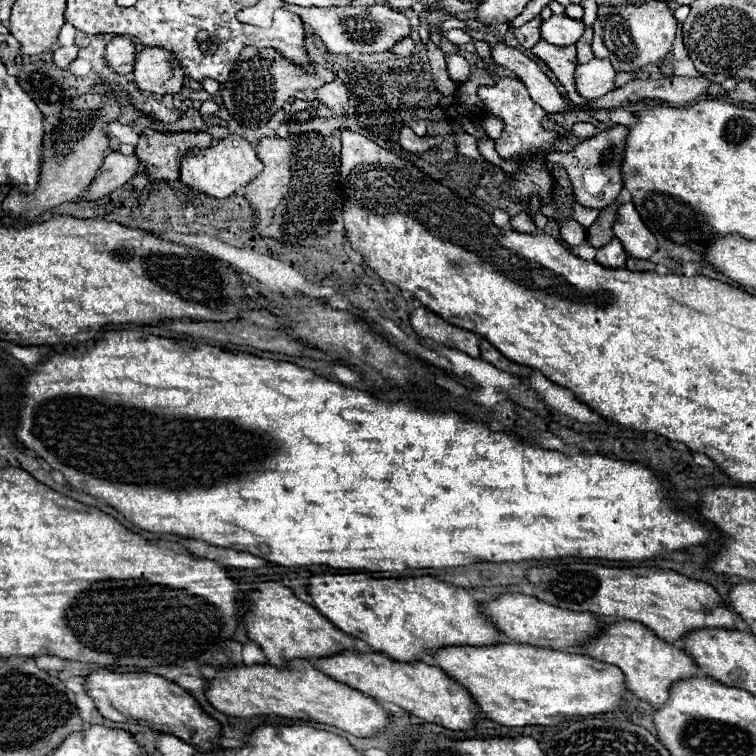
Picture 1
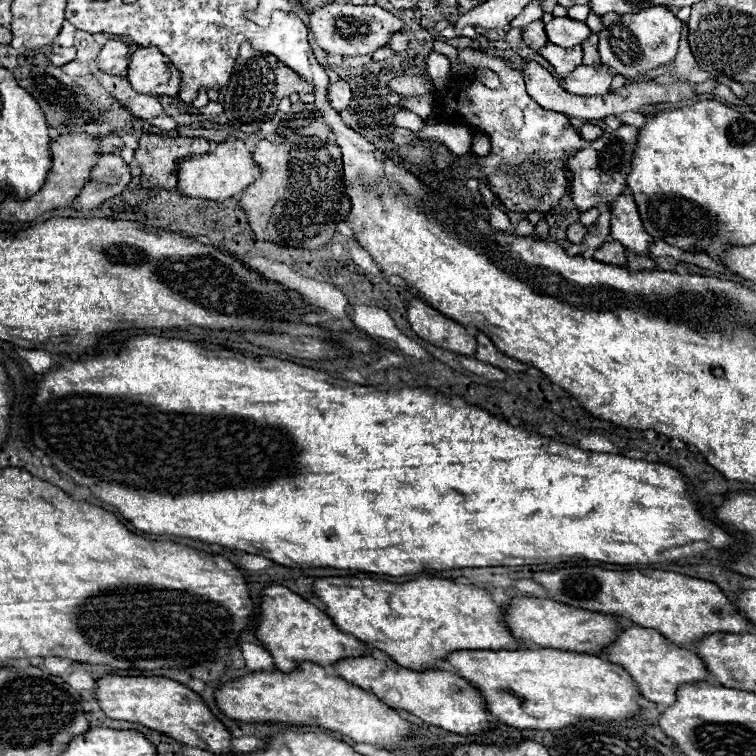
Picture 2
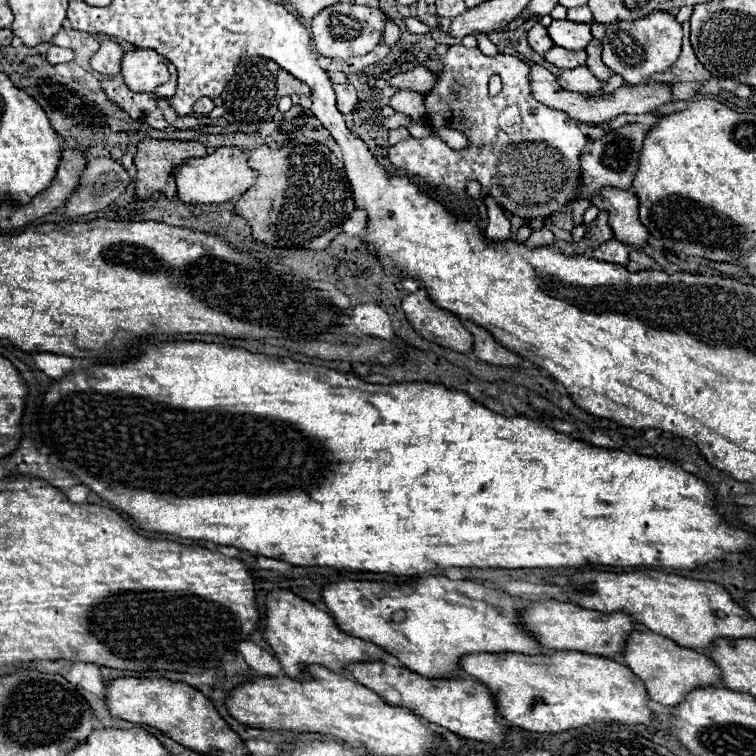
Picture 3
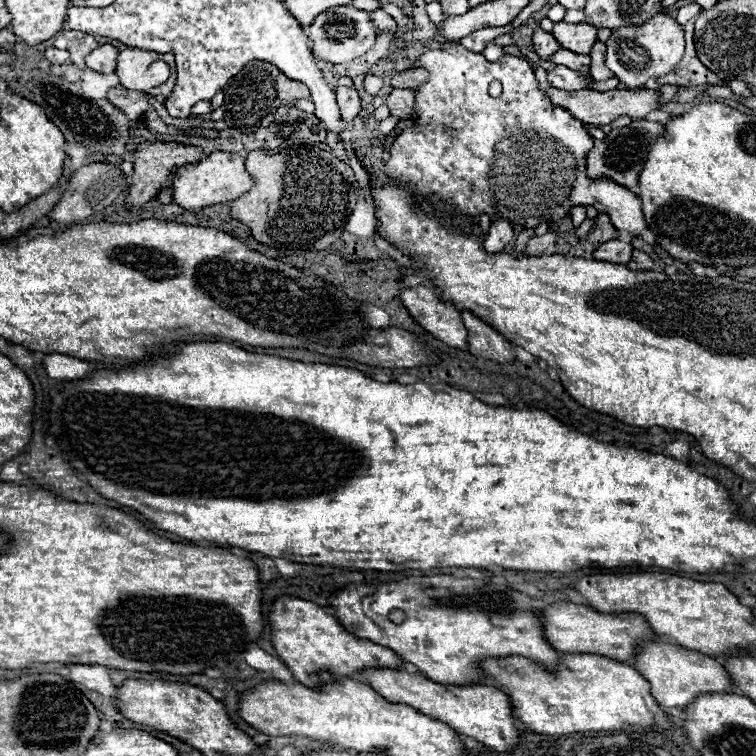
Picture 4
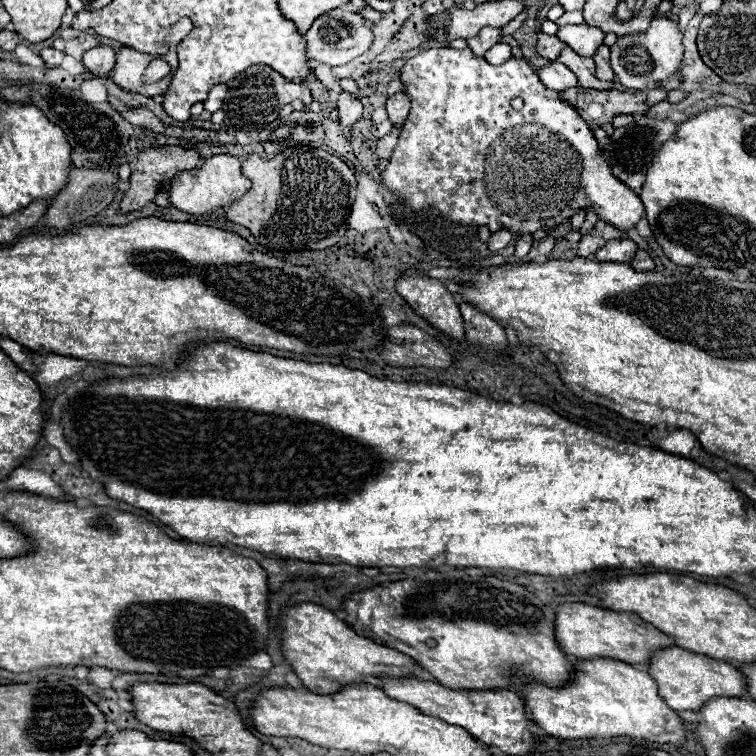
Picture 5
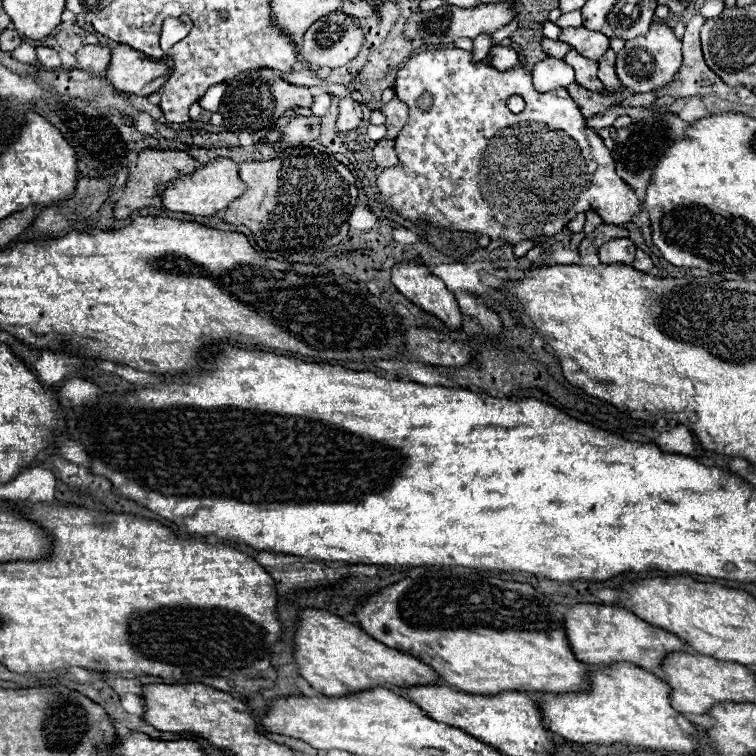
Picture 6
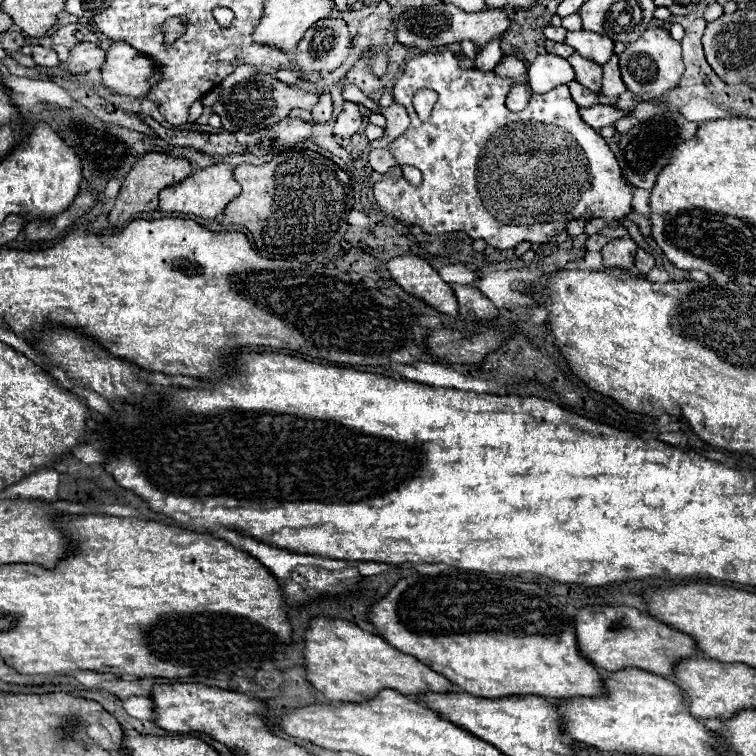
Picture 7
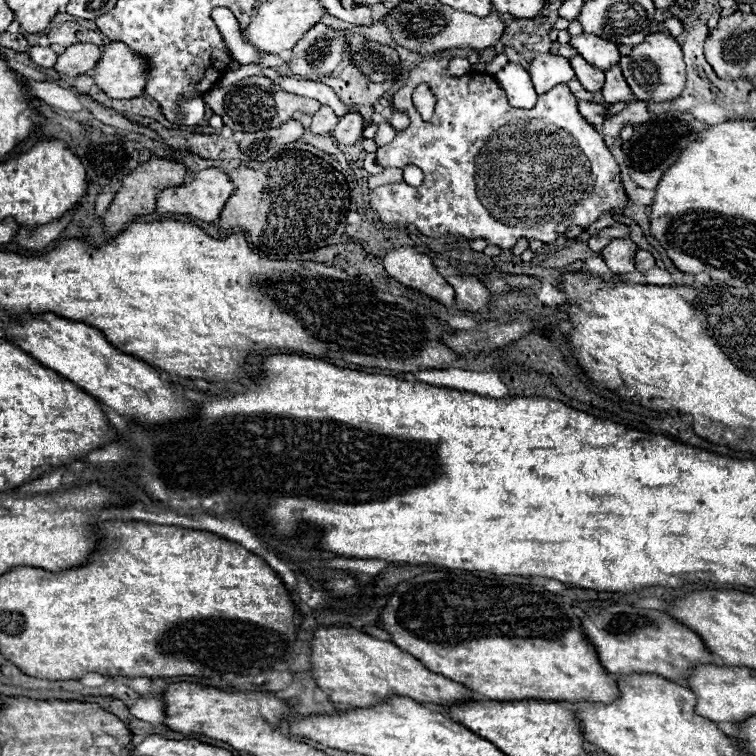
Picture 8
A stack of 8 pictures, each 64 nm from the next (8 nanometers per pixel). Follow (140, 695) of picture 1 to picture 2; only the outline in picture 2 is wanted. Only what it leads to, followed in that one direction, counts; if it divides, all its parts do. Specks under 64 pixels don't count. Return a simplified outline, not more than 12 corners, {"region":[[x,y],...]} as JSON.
{"region":[[162,676],[96,678],[112,720],[234,752],[204,700]]}

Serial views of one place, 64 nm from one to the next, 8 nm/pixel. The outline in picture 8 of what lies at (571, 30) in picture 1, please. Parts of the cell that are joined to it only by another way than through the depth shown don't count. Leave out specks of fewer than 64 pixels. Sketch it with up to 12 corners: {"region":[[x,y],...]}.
{"region":[[596,34],[570,36],[586,62],[608,70],[618,64],[616,44]]}

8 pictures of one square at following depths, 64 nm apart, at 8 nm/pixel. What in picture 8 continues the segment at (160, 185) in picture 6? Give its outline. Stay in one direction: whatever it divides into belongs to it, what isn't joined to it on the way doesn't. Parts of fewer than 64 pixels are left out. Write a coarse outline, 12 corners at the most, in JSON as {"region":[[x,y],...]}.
{"region":[[158,156],[130,172],[104,214],[114,236],[156,210],[156,194],[180,186],[186,166]]}

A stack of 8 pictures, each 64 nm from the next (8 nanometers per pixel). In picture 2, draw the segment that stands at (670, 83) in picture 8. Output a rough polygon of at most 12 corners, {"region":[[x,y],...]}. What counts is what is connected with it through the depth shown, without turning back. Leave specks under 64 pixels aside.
{"region":[[666,6],[604,14],[598,54],[638,80],[676,56],[682,22]]}

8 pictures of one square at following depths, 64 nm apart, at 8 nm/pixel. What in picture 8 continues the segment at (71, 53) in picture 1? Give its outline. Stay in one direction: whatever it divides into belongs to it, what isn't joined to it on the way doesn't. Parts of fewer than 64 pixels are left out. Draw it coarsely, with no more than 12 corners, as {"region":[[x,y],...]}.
{"region":[[32,46],[32,62],[42,68],[54,68],[58,54],[52,48]]}

